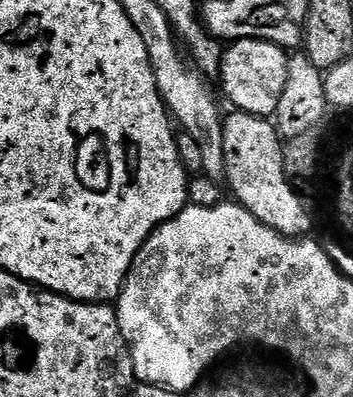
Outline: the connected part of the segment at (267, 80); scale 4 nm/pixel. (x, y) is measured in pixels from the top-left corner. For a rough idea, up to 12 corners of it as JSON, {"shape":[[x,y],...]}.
{"shape":[[259,38],[229,43],[222,90],[235,111],[277,115],[291,55]]}

